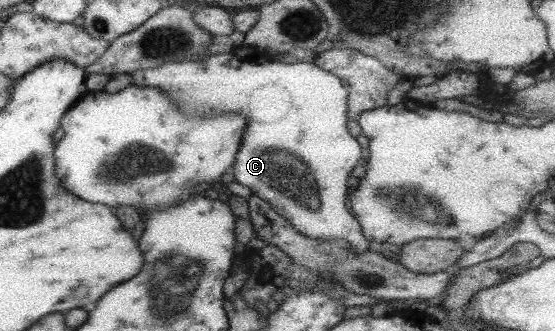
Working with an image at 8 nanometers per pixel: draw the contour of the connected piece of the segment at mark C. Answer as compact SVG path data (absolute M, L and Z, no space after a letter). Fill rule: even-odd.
M236 51L218 53L218 55L207 55L206 57L201 58L200 55L196 55L194 59L184 59L184 61L168 61L164 65L158 65L154 69L136 69L132 73L126 73L131 76L134 81L130 85L154 85L154 87L160 87L164 93L168 93L174 101L180 103L180 109L184 109L186 113L192 113L192 115L218 115L218 113L240 113L244 115L246 119L246 129L244 129L244 135L240 137L240 147L236 151L234 156L234 163L232 163L232 169L234 173L234 181L247 187L252 195L262 199L271 209L280 215L282 219L285 219L300 233L300 236L304 238L315 240L316 242L328 242L331 240L339 240L344 244L347 244L348 251L352 255L360 255L369 251L371 248L374 248L372 243L368 239L365 239L365 236L361 232L361 227L356 221L356 218L344 207L344 201L346 195L346 179L350 175L350 171L358 165L358 159L360 157L360 145L356 142L356 139L348 133L346 127L347 119L347 95L348 91L345 87L345 84L338 79L335 75L316 67L313 62L310 63L286 63L279 61L255 63L247 59L246 54L239 55Z

